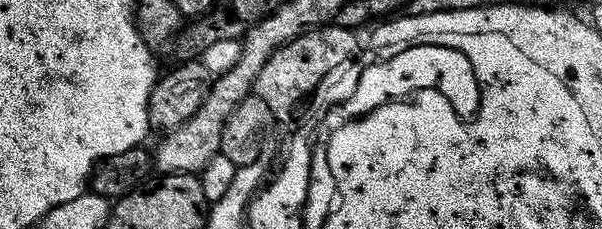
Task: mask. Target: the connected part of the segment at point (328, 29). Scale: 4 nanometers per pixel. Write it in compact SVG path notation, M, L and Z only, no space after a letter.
M333 22L327 26L311 28L311 30L298 38L294 38L289 44L283 44L262 66L262 70L256 79L254 94L270 106L270 114L273 121L283 125L294 118L294 106L301 104L306 94L314 90L314 86L321 77L330 74L334 66L342 61L349 61L353 54L358 54L362 49L362 43L355 31L351 28L341 28Z

